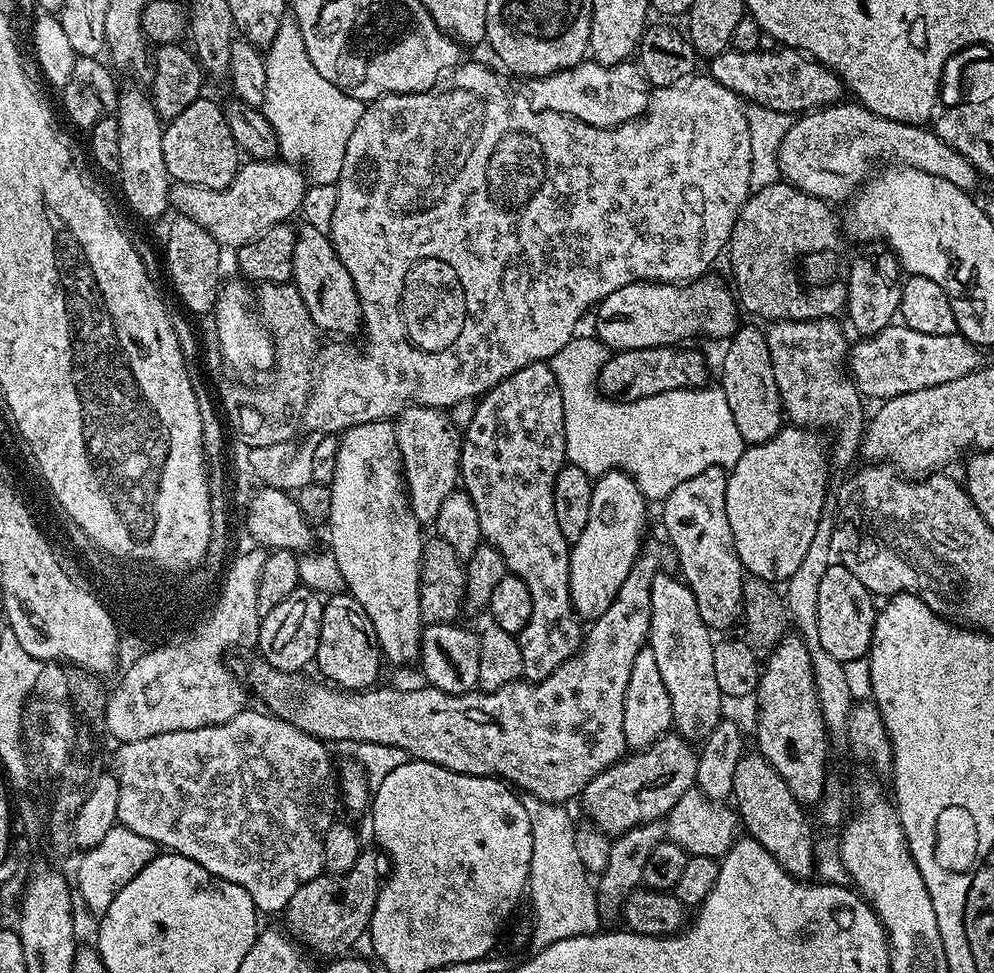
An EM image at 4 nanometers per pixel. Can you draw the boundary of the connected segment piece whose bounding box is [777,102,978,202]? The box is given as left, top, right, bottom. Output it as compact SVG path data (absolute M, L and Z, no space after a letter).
M841 102L830 104L826 108L817 108L801 115L792 123L777 154L780 175L787 183L793 184L798 190L816 196L820 200L837 202L836 200L846 199L847 201L853 189L869 175L867 174L868 167L879 156L885 156L888 162L895 162L906 168L917 168L926 174L934 174L938 178L946 178L946 182L954 182L954 186L959 188L972 190L975 186L978 173L974 165L958 149L951 148L946 142L942 142L942 138L938 138L935 131L918 124L903 124L894 122L890 118L882 118L866 110L859 102L848 103Z

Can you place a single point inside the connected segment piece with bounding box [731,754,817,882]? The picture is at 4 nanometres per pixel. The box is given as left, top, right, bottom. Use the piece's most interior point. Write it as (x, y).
(766, 809)

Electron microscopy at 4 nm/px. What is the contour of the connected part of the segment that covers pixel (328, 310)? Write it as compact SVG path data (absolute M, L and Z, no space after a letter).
M304 224L296 228L291 283L302 294L302 302L306 302L306 310L310 310L310 318L321 333L329 332L332 338L352 338L348 336L361 331L364 315L354 278L350 278L350 270L342 266L323 227L315 228L312 224Z

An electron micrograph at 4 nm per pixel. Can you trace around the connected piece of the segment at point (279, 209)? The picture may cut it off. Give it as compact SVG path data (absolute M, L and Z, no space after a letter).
M280 158L249 159L241 163L236 177L225 188L210 190L206 186L173 183L168 189L168 203L179 215L194 218L225 249L235 250L258 239L275 224L291 221L304 200L304 184L305 173L295 164Z

